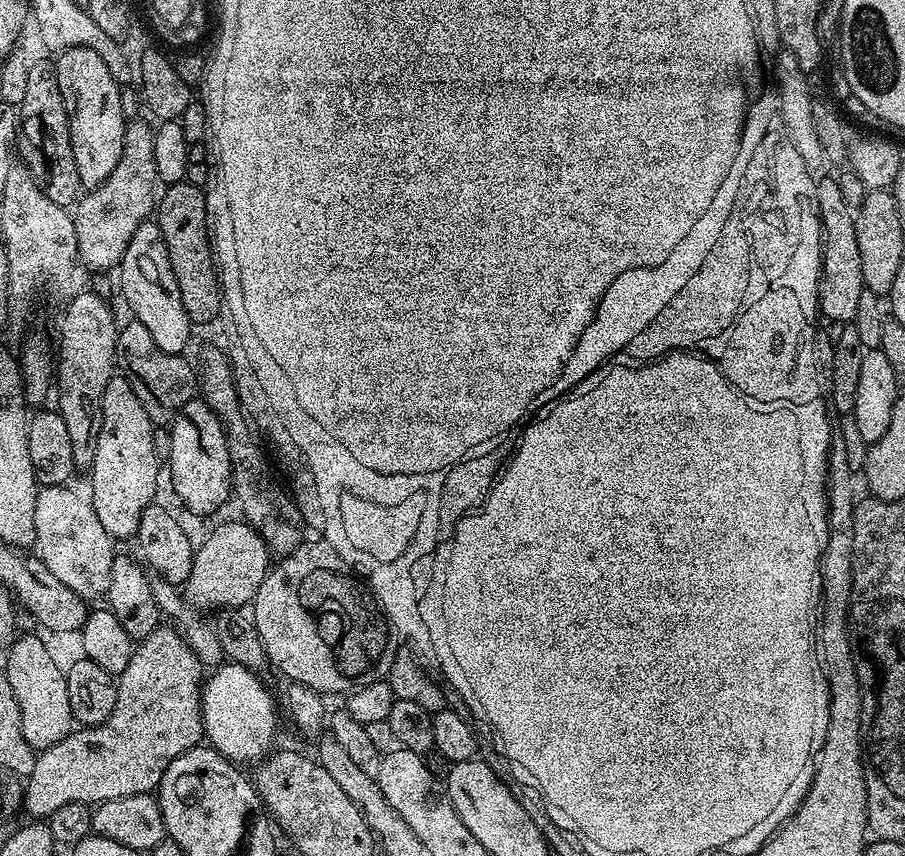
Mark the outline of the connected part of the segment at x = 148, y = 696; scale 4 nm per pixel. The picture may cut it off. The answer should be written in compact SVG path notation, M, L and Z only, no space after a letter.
M157 630L145 639L139 641L135 645L132 657L130 658L130 666L126 666L126 670L119 673L117 688L117 702L113 708L113 712L104 724L96 727L80 726L68 733L66 738L62 738L62 742L58 742L54 746L43 749L37 755L34 762L34 770L26 777L26 783L22 788L22 808L25 813L29 812L32 818L49 818L62 806L67 803L82 803L89 806L98 806L104 800L113 800L114 798L126 798L134 794L142 794L143 792L152 794L159 789L160 779L166 774L166 770L170 766L170 762L175 756L181 756L186 750L197 747L201 743L202 737L205 735L203 714L201 712L201 689L202 681L205 679L205 665L199 656L191 648L191 646L183 646L180 648L180 640L172 632L164 632L165 630Z

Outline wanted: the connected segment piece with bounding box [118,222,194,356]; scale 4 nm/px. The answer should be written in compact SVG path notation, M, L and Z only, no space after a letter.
M145 222L138 226L138 230L134 230L134 238L130 238L130 246L126 246L126 254L120 259L119 272L120 292L132 311L131 315L142 322L146 330L150 330L155 344L161 350L166 350L166 354L181 355L192 336L194 325L188 319L186 306L182 306L182 294L178 294L178 278L174 278L159 224Z

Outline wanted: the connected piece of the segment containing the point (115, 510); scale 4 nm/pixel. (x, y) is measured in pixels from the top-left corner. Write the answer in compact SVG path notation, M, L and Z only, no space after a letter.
M113 375L100 397L100 422L90 457L92 492L90 499L98 514L98 522L117 541L135 537L142 514L154 501L156 483L162 476L162 462L154 454L153 417L134 394L123 375Z

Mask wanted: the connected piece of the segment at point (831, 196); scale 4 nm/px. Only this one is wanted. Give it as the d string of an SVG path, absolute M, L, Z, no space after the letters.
M820 180L816 186L818 194L818 210L820 211L820 224L823 232L821 246L821 274L818 285L818 312L821 317L828 320L837 320L837 325L844 326L852 322L858 312L858 298L865 289L862 278L862 258L858 255L858 234L856 233L856 217L853 205L848 205L844 192L836 180Z

